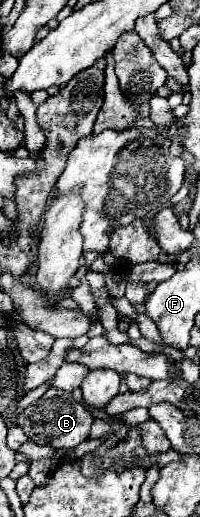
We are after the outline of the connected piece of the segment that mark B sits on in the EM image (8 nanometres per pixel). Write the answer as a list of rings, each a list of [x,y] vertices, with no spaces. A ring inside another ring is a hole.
[[[48,390],[42,398],[38,398],[34,404],[30,404],[16,418],[16,424],[24,430],[28,440],[32,440],[32,442],[36,442],[40,446],[48,444],[48,446],[64,448],[64,450],[72,450],[80,442],[88,440],[92,422],[94,422],[92,414],[84,406],[80,406],[76,400],[72,400],[72,394],[60,392],[60,390]]]

